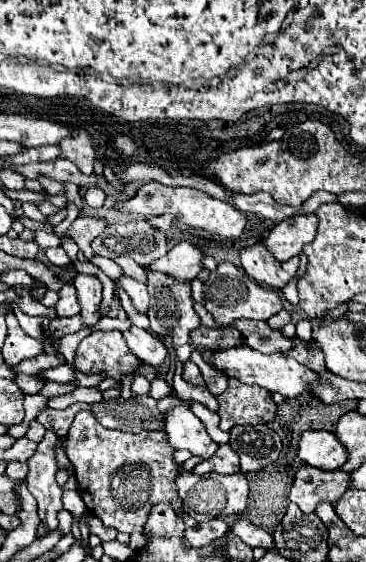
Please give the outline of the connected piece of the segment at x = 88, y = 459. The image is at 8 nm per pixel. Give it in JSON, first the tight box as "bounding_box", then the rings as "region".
{"bounding_box":[67,410,229,546],"region":[[[89,410],[77,412],[69,434],[67,434],[67,458],[75,466],[75,478],[79,482],[77,492],[81,494],[87,510],[103,520],[105,526],[117,532],[141,532],[147,514],[159,502],[171,502],[175,511],[185,520],[185,542],[187,546],[205,546],[215,538],[221,538],[229,526],[225,520],[211,520],[199,524],[183,510],[177,494],[175,480],[181,474],[181,464],[173,460],[175,448],[169,444],[165,430],[129,434],[121,430],[103,428]]]}

